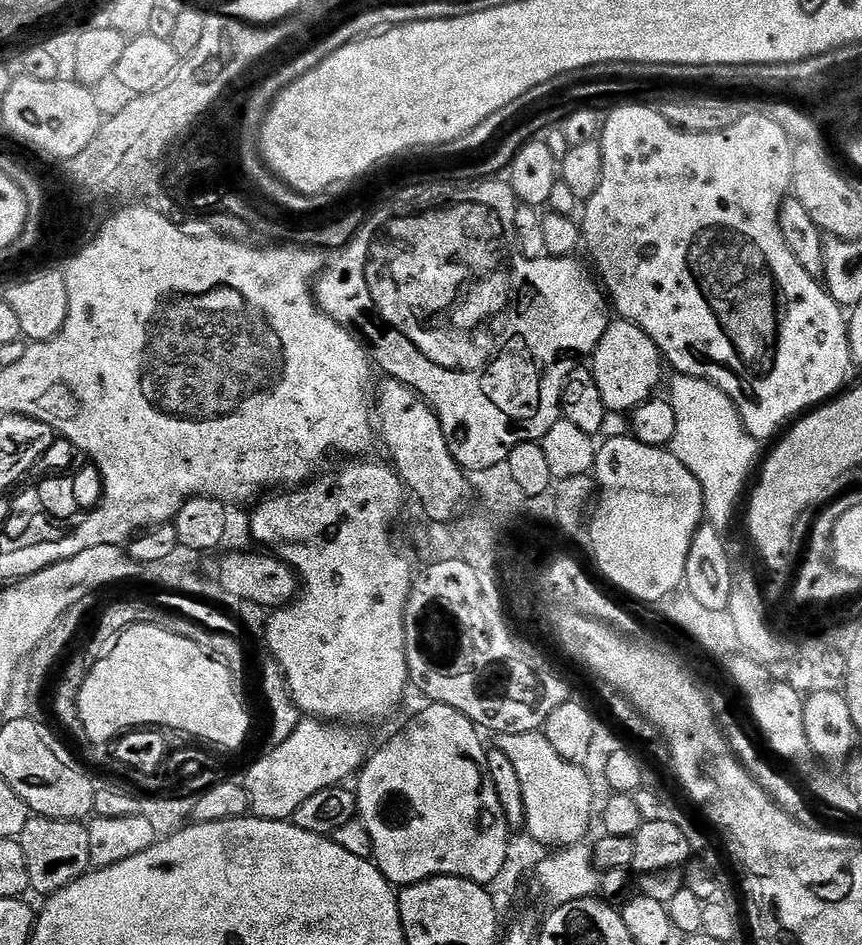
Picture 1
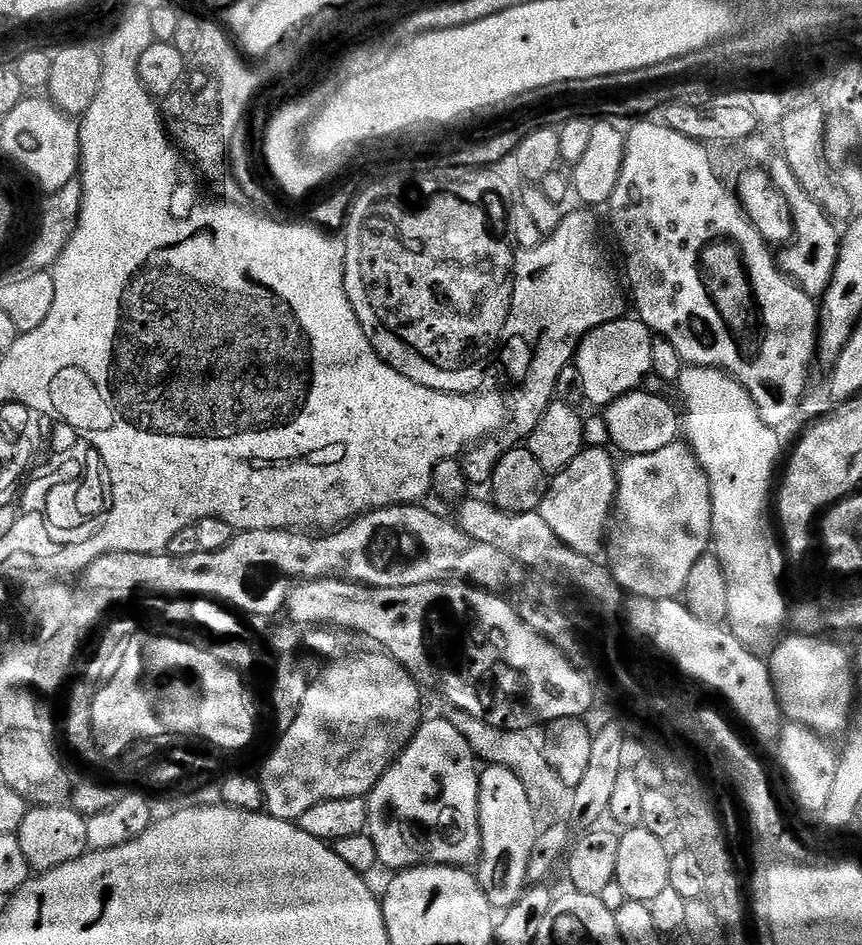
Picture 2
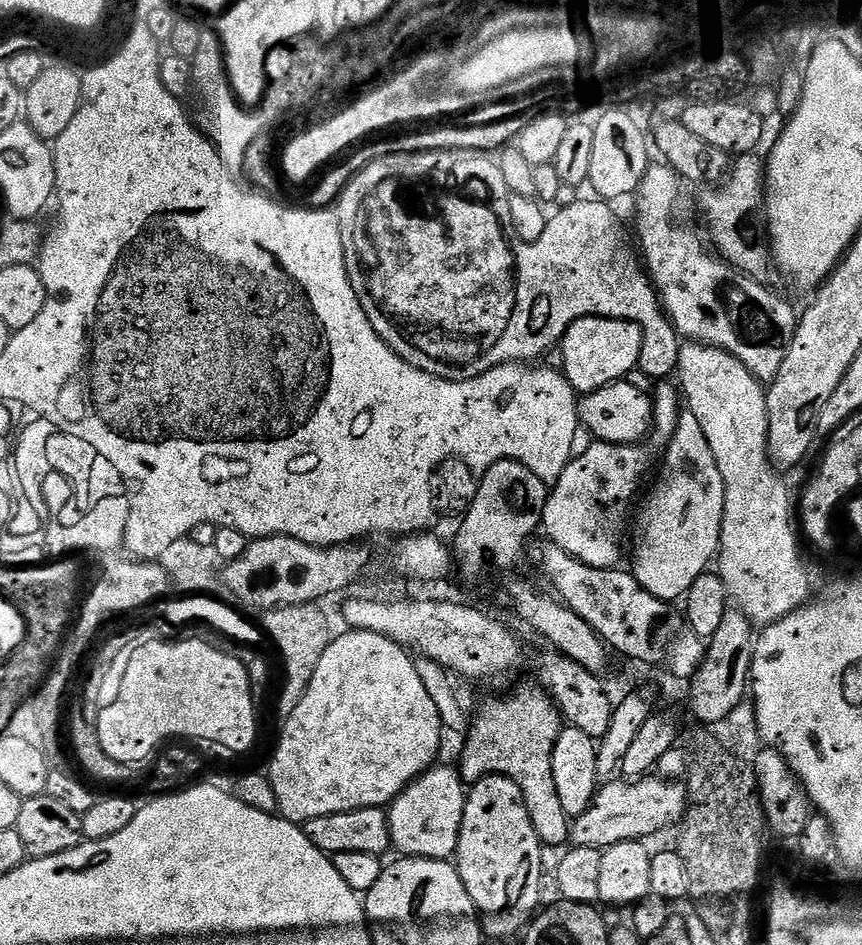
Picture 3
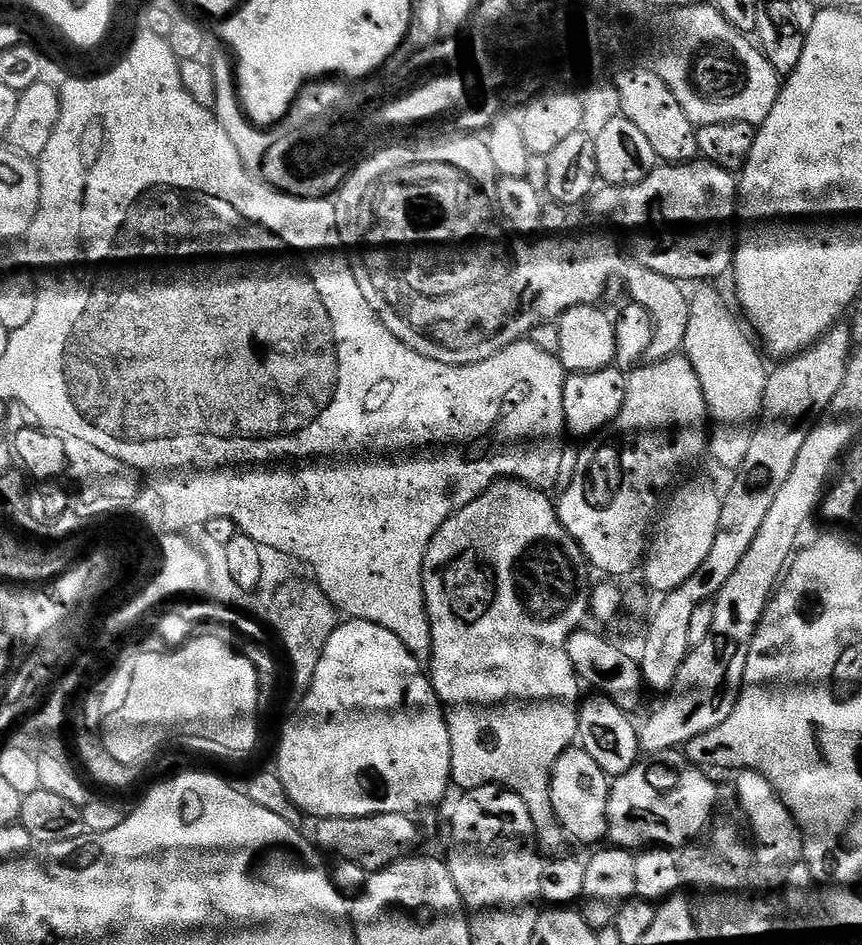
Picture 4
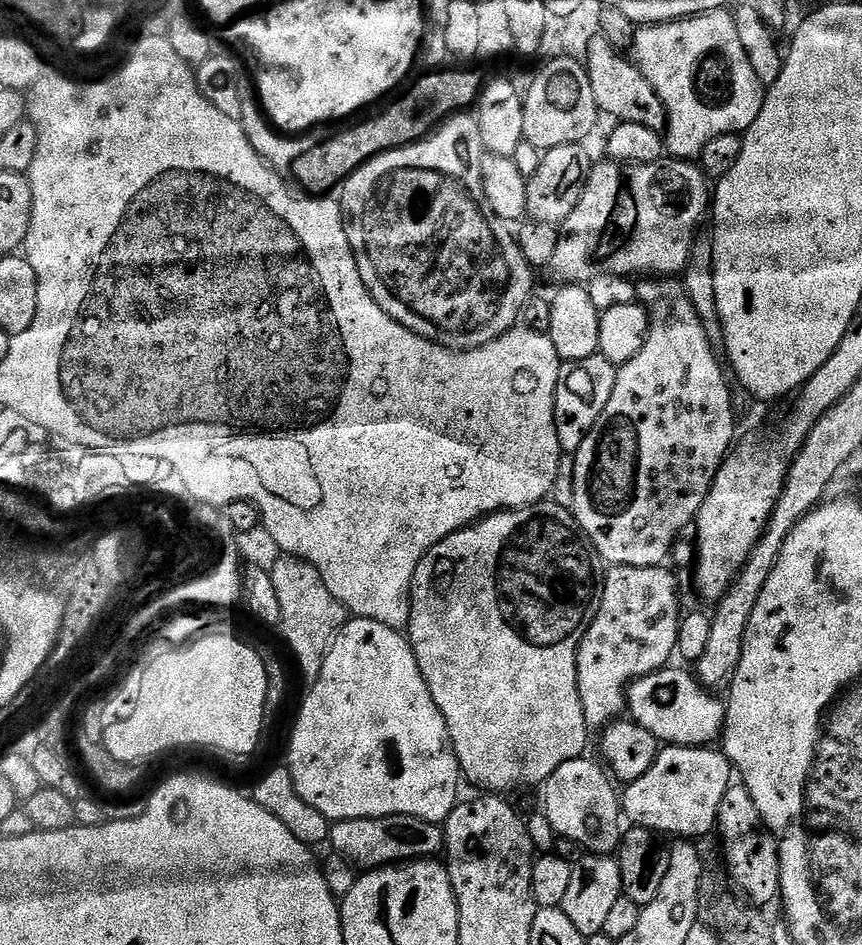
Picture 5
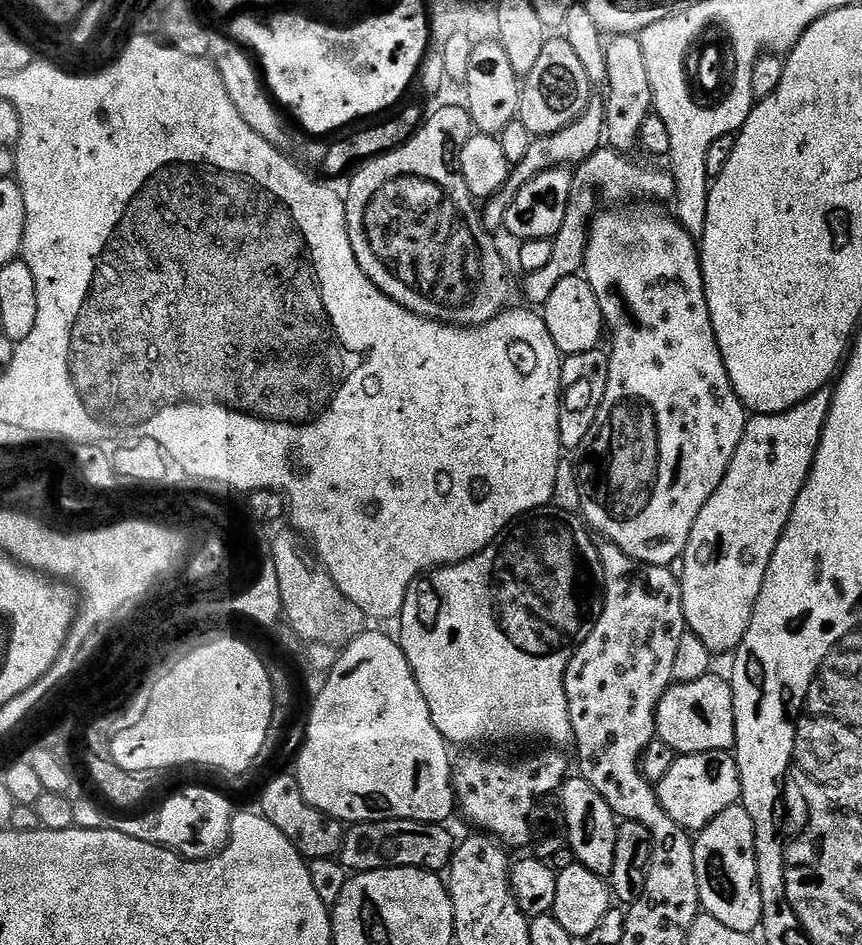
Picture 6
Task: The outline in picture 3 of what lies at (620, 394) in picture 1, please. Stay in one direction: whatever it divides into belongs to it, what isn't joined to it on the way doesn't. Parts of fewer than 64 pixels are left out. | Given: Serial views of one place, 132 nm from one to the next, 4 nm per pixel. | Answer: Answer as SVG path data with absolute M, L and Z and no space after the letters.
M587 316L575 320L566 330L564 339L559 345L558 353L564 359L562 371L568 379L568 385L578 394L587 394L602 386L610 386L617 380L625 379L631 372L637 371L644 351L644 332L635 320L611 320L605 316Z

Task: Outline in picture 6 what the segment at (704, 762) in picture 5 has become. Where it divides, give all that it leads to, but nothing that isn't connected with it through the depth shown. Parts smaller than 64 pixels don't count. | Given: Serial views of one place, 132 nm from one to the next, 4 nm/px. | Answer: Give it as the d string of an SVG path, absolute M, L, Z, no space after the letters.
M685 752L677 755L674 766L670 766L666 778L655 785L656 796L662 802L662 810L678 822L690 834L701 832L702 829L722 810L741 803L740 771L735 755L726 752Z

